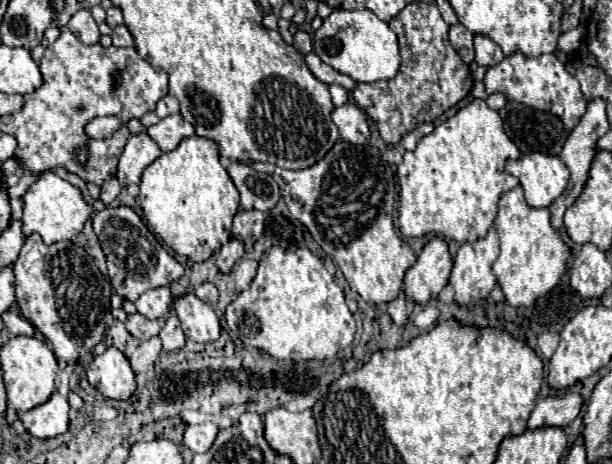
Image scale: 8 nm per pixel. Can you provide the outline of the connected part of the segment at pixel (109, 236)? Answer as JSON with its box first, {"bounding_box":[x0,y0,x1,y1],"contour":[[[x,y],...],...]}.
{"bounding_box":[92,206,184,302],"contour":[[[108,206],[102,212],[94,214],[92,224],[94,224],[94,232],[100,240],[102,252],[104,252],[106,262],[108,262],[108,276],[110,276],[112,288],[122,298],[136,302],[138,296],[144,294],[148,288],[170,286],[172,282],[176,282],[184,276],[182,264],[162,248],[162,244],[146,228],[142,218],[132,208]]]}

